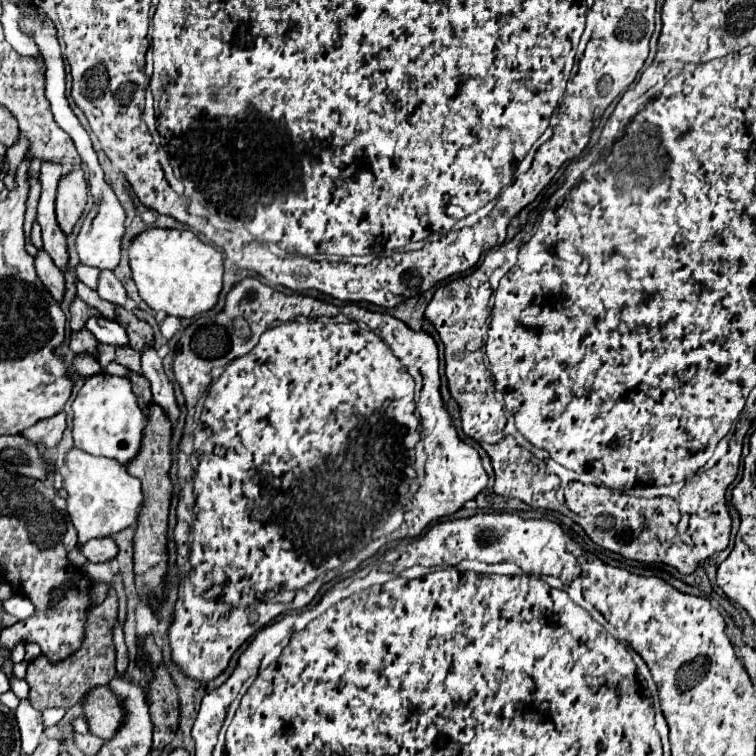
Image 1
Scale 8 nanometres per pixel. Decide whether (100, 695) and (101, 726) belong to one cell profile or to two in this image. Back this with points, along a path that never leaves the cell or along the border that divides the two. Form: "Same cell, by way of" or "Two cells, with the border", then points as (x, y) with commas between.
Same cell, by way of (95, 709)

